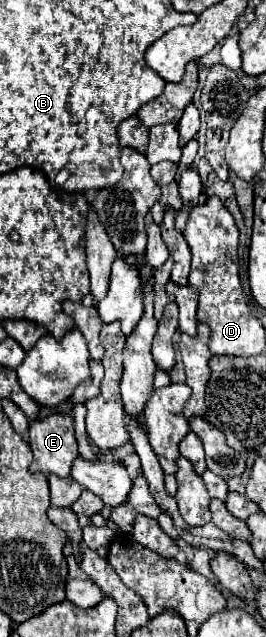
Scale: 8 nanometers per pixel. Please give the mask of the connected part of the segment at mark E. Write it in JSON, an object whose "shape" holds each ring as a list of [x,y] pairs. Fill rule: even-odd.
{"shape":[[[49,415],[45,419],[31,421],[29,445],[33,449],[33,473],[41,471],[45,475],[55,473],[59,477],[67,477],[73,459],[79,455],[73,431],[73,417]]]}

